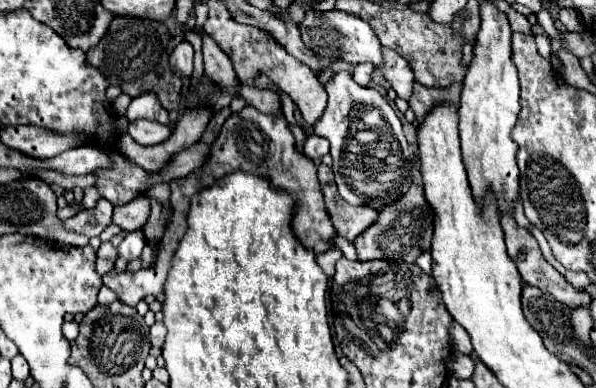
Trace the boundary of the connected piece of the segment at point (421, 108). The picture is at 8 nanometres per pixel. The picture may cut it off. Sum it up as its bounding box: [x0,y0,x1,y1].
[408,82,462,122]

